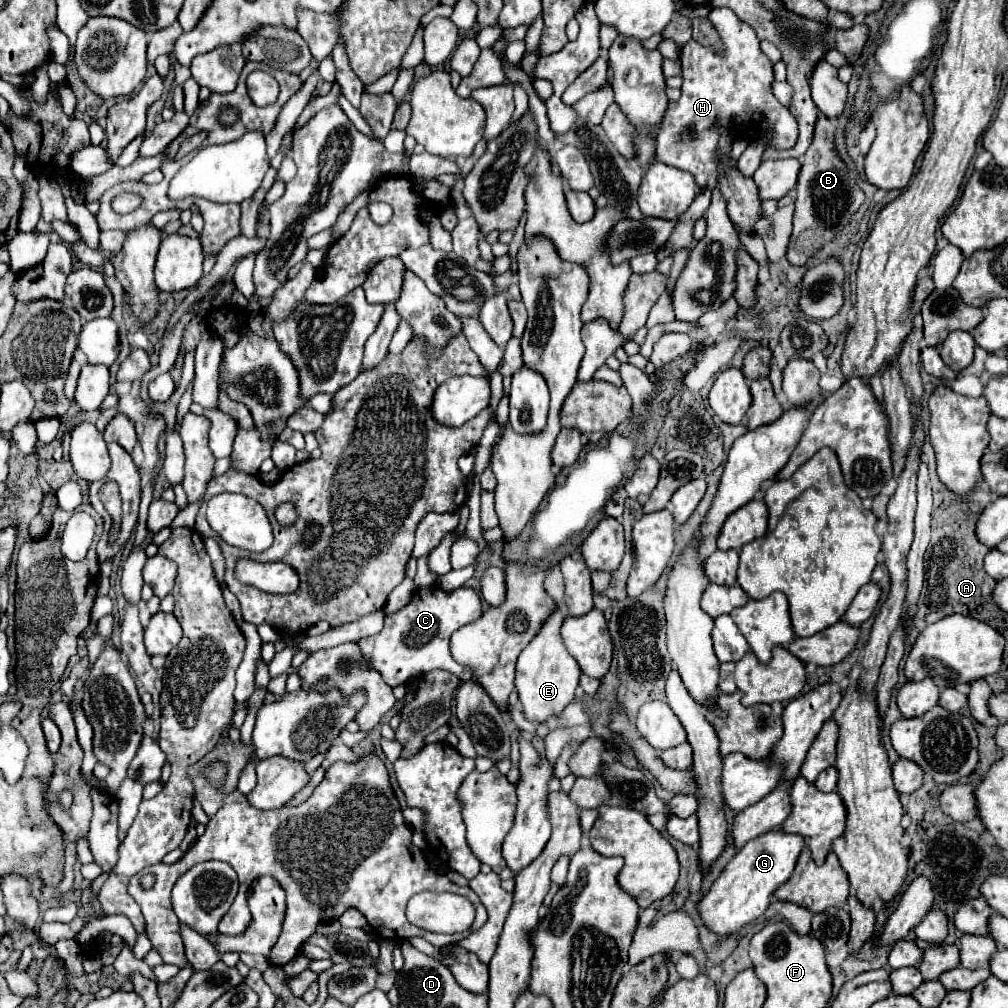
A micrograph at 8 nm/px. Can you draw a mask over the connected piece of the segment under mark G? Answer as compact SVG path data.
M782 829L768 831L752 841L748 841L734 859L724 867L720 877L714 881L708 895L698 903L702 921L720 935L730 935L750 921L766 913L772 893L788 881L804 847L804 837L786 833Z

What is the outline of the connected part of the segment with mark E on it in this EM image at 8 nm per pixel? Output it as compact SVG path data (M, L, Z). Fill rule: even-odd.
M556 607L542 623L532 643L528 643L522 649L516 663L516 691L520 695L524 715L530 721L548 721L552 715L562 713L562 709L574 697L574 689L578 687L578 679L582 671L576 659L562 645L562 637L560 637L562 623L564 623L564 613L560 611L560 607Z

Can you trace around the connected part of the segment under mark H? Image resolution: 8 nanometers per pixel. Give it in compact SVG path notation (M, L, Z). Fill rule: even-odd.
M724 7L712 9L708 19L712 21L712 25L716 27L716 31L720 33L726 45L726 57L718 57L708 47L702 47L696 41L688 41L682 47L682 53L680 53L680 63L684 71L682 97L668 107L668 113L662 121L658 147L656 147L656 161L692 173L700 191L716 187L716 161L718 161L718 149L720 149L718 141L722 135L728 135L732 139L746 139L748 143L758 141L758 143L764 143L764 147L776 147L776 149L790 149L798 139L796 119L772 93L772 83L774 83L772 61L768 61L768 57L762 53L756 31L744 21L740 21L730 9L724 9ZM754 111L760 111L762 117L754 119Z

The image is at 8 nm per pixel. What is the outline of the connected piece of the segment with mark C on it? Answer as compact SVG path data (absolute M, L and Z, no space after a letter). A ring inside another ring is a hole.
M420 587L416 591L416 595L410 599L408 605L404 605L402 609L398 609L396 613L390 613L384 617L384 629L376 635L370 635L370 637L364 637L358 641L358 647L360 647L360 653L362 653L362 659L372 665L372 669L376 669L382 679L386 683L400 683L400 685L408 685L408 681L412 683L414 679L418 677L424 677L428 671L432 669L444 669L444 671L450 671L452 675L456 675L460 681L468 681L472 679L470 671L462 665L458 665L452 655L450 655L450 635L468 625L468 623L474 623L482 617L482 599L480 595L474 591L474 589L468 589L468 587L458 587L454 591L444 591L440 587Z

